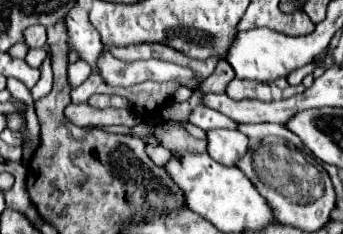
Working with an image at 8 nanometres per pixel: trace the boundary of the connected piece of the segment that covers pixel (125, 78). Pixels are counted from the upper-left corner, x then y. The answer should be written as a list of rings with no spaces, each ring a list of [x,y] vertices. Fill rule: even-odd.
[[[104,50],[104,54],[98,60],[98,72],[110,86],[132,86],[132,84],[140,84],[146,80],[154,80],[154,82],[174,80],[180,86],[186,86],[192,92],[196,92],[202,82],[200,78],[194,76],[192,70],[188,70],[184,66],[164,62],[158,58],[148,58],[148,60],[138,60],[138,62],[122,62],[122,60],[114,58],[108,50]]]

